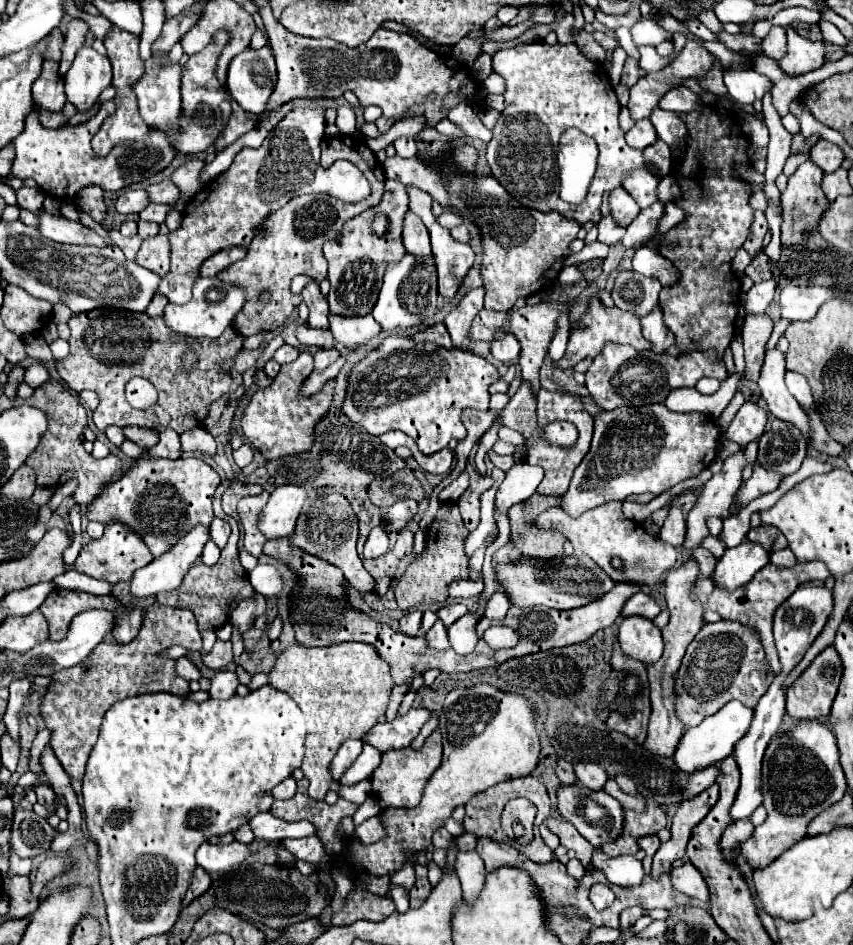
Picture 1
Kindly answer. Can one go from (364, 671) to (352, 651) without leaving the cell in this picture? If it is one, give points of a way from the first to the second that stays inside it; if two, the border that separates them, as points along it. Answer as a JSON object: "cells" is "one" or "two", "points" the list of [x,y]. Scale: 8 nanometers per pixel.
{"cells":"one","points":[[355,661]]}

